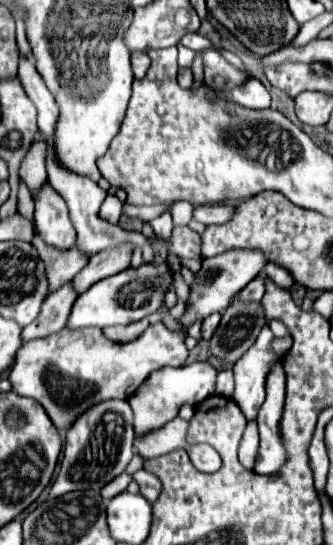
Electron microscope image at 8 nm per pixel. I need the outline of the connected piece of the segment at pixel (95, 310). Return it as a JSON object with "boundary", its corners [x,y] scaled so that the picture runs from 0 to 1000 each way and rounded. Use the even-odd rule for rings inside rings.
{"boundary":[[[498,481],[468,484],[426,484],[420,492],[384,492],[348,506],[324,506],[324,514],[288,517],[270,532],[234,543],[204,580],[198,602],[264,602],[264,598],[354,598],[426,587],[432,580],[468,572],[486,558],[486,536],[498,536],[511,521],[511,499]],[[474,510],[480,510],[480,536],[474,536]]]}

